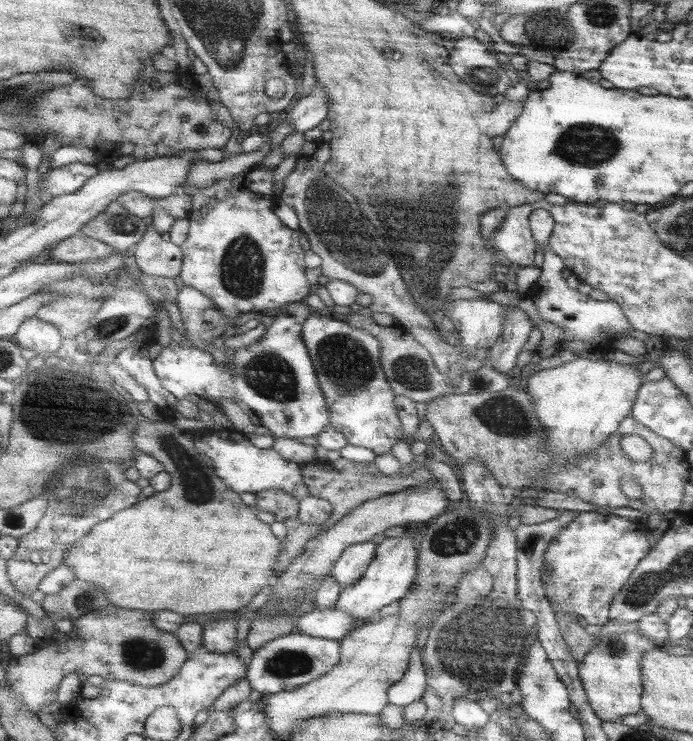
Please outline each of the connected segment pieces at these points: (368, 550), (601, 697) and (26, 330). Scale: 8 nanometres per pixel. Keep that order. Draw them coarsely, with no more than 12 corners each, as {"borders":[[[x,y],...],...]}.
{"borders":[[[373,540],[345,550],[333,570],[343,590],[377,560]],[[637,630],[601,638],[581,662],[589,704],[603,722],[637,714],[641,658]],[[35,316],[23,322],[13,342],[37,356],[53,356],[63,336]]]}

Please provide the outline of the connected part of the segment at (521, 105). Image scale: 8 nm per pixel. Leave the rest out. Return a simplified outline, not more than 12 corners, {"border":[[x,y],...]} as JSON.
{"border":[[505,98],[483,120],[483,132],[505,138],[525,102]]}

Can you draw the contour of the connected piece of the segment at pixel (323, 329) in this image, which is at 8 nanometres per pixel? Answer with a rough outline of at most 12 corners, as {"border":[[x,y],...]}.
{"border":[[305,322],[331,428],[391,454],[403,430],[377,336]]}

